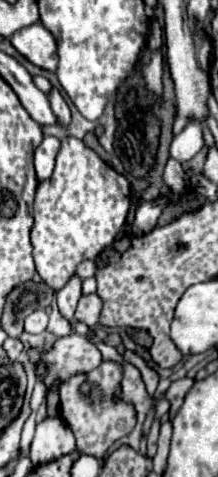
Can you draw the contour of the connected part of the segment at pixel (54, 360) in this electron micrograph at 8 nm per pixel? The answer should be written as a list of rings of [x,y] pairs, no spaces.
[[[72,334],[56,340],[52,350],[44,354],[40,350],[30,350],[30,358],[34,364],[38,364],[36,368],[38,376],[44,374],[44,364],[48,364],[48,372],[46,372],[48,388],[56,378],[64,382],[78,372],[94,370],[102,362],[98,348],[92,342],[88,342],[86,336],[80,334]]]

